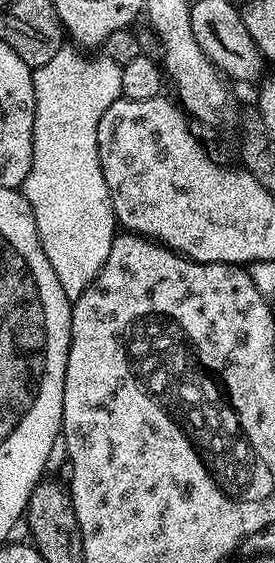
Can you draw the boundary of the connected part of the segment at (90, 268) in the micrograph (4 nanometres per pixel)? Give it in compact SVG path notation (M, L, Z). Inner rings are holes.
M66 44L46 64L35 67L32 71L34 80L34 156L30 164L30 172L26 176L22 193L34 212L34 224L38 228L38 236L42 248L46 252L46 260L50 260L50 268L54 268L54 276L58 276L58 284L62 284L62 292L70 296L80 294L98 276L102 264L106 264L106 256L110 256L112 241L117 236L118 223L112 210L112 202L108 199L106 176L102 176L102 164L98 156L98 120L106 113L106 108L122 97L122 72L120 66L114 64L103 54L91 58L83 49Z

